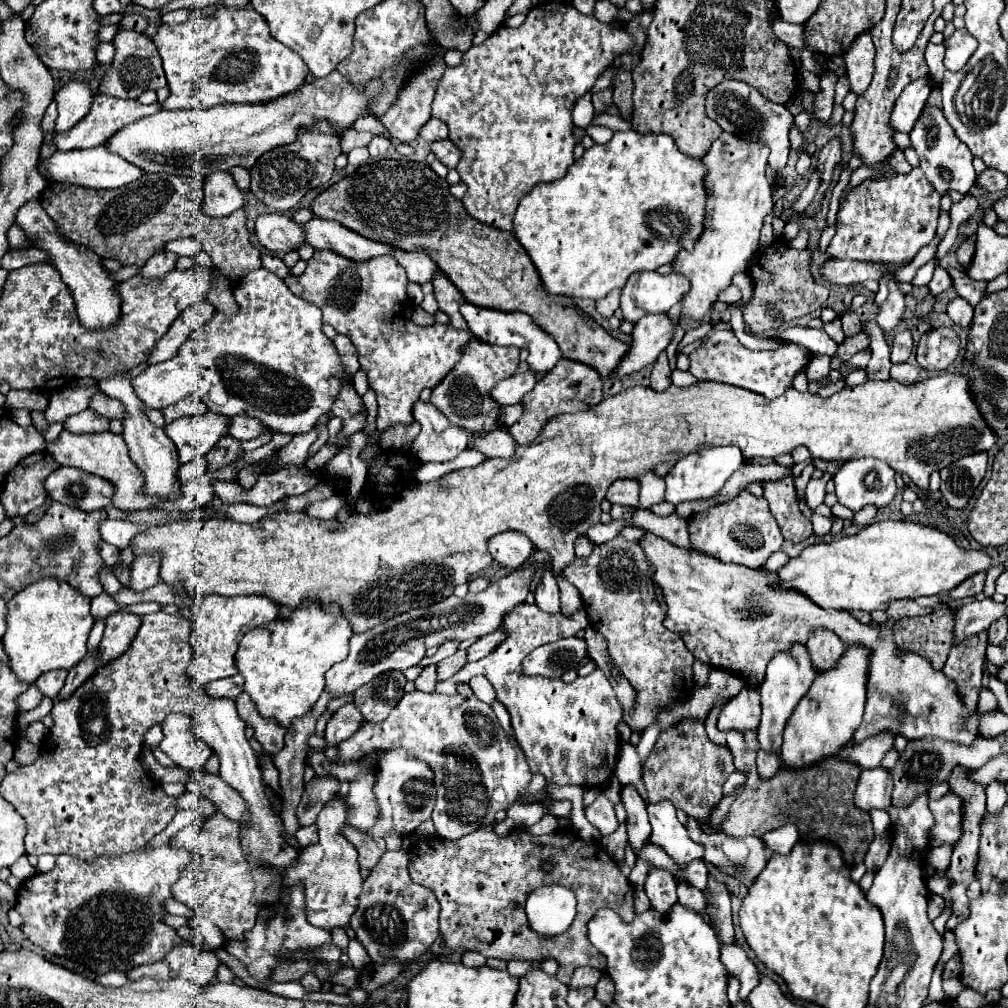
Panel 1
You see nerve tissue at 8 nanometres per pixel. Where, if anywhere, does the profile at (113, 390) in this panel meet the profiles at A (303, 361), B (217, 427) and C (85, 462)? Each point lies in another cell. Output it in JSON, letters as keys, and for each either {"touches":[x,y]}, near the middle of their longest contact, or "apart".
{"A":{"touches":[136,393]},"B":{"touches":[173,444]},"C":{"touches":[139,470]}}

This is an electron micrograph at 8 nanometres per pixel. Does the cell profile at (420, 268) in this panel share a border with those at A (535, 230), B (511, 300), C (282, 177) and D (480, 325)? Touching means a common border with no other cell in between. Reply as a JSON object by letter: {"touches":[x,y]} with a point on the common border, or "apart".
{"A":"apart","B":{"touches":[421,252]},"C":"apart","D":"apart"}

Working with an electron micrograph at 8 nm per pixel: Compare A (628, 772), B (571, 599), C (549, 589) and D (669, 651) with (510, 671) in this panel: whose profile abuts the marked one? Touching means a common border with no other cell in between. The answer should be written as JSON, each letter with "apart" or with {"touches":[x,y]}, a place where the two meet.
{"A":{"touches":[617,758]},"B":{"touches":[572,614]},"C":{"touches":[545,611]},"D":{"touches":[587,615]}}

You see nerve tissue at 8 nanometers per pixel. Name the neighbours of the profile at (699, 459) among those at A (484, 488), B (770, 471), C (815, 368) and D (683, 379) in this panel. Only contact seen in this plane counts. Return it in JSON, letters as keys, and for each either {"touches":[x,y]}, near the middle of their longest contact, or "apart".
{"A":{"touches":[705,448]},"B":{"touches":[727,480]},"C":"apart","D":"apart"}

